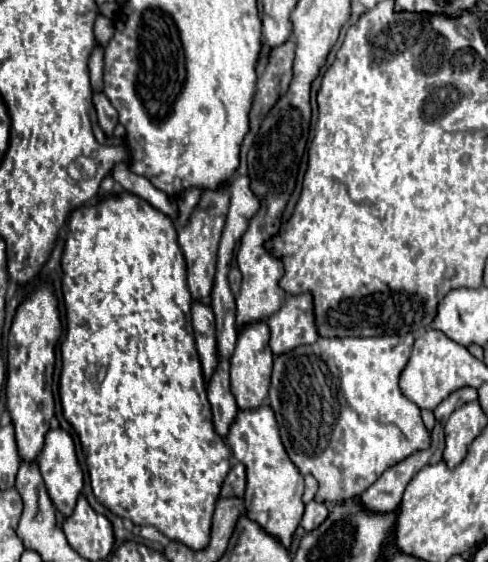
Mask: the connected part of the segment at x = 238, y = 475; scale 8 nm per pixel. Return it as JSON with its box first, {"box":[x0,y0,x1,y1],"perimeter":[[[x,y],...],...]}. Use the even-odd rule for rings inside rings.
{"box":[219,463,245,497],"perimeter":[[[233,463],[231,471],[227,473],[223,485],[221,485],[221,493],[219,497],[243,497],[245,493],[245,467],[241,463]]]}

